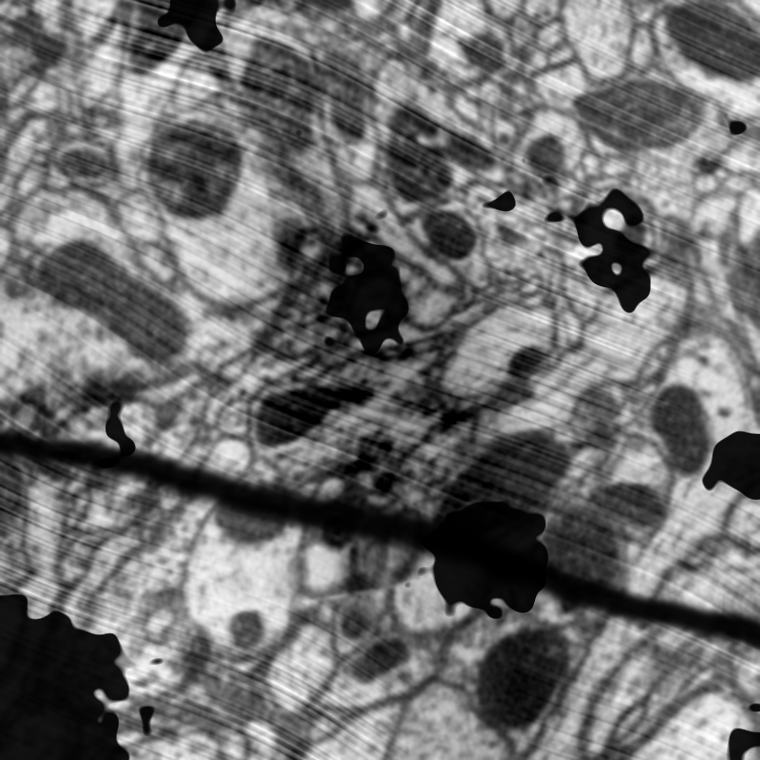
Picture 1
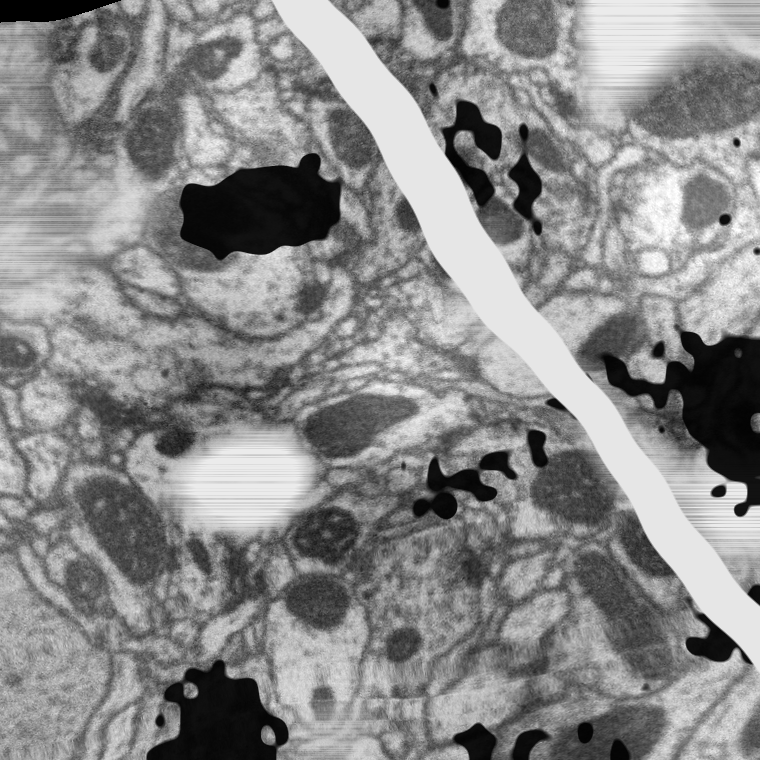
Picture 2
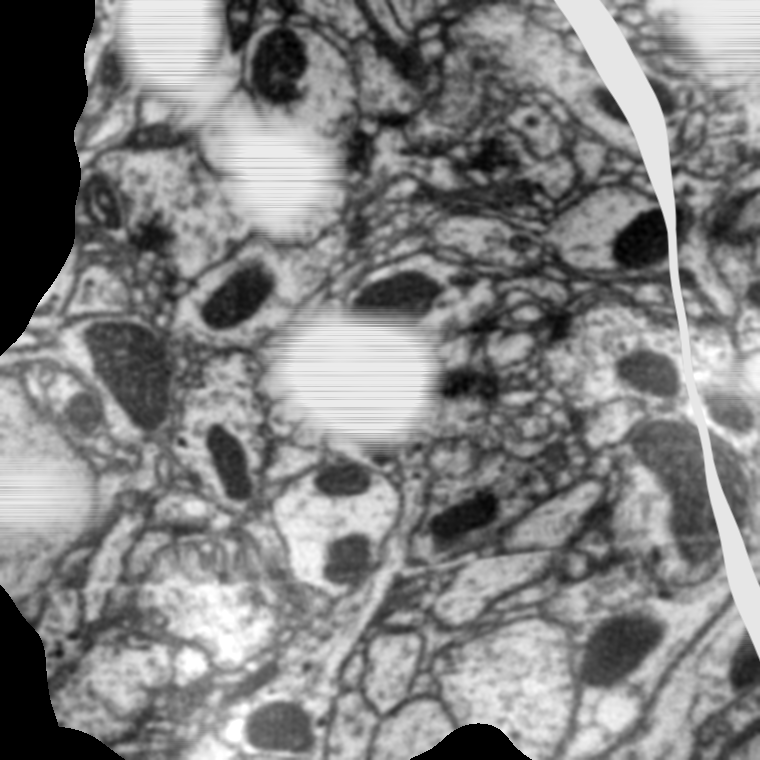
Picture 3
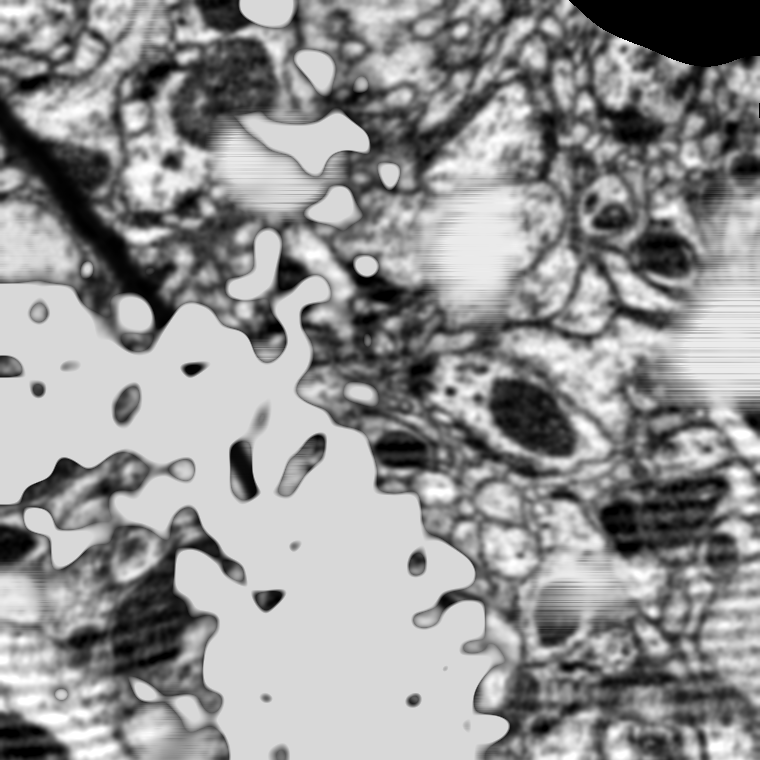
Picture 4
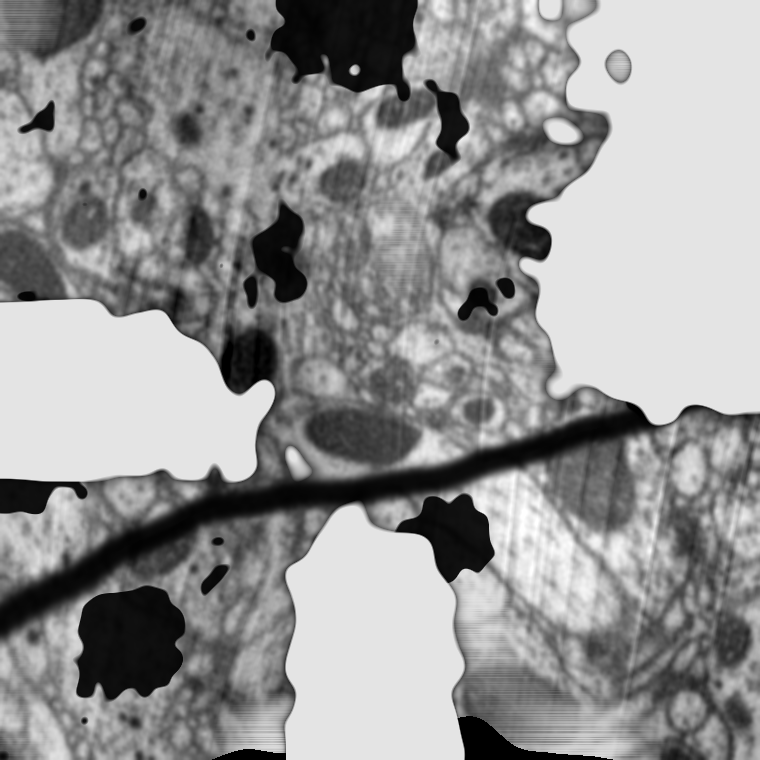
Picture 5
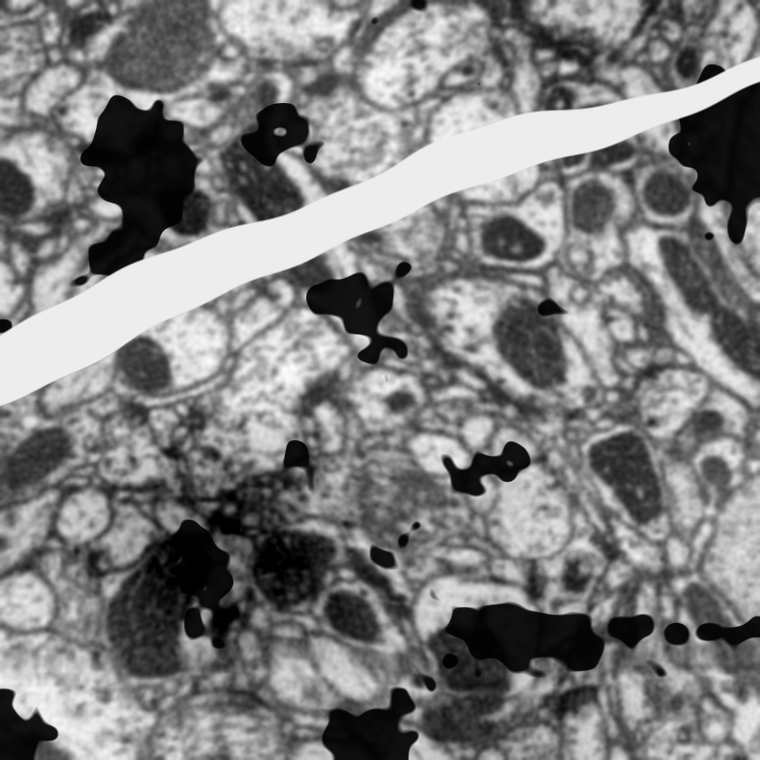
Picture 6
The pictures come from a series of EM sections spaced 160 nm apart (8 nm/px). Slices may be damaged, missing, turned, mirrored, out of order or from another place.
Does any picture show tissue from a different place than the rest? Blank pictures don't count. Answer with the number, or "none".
5

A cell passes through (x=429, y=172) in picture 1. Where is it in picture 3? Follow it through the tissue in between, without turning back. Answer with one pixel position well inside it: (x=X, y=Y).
(x=496, y=43)

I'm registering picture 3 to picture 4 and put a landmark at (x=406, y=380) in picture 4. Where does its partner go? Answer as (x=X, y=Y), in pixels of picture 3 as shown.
(x=379, y=218)

